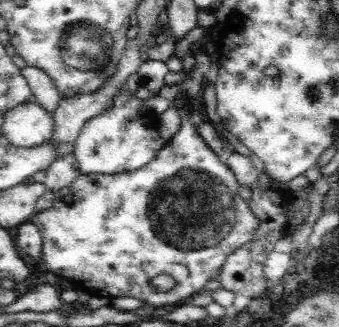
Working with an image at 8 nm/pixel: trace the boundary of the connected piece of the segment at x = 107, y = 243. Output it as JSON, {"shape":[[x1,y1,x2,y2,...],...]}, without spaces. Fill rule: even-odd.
{"shape":[[178,93,174,100,170,101,170,106,174,106,180,118,180,127,178,131,166,142,156,153,154,157,144,167,134,171,124,171,124,173,84,173,80,174,68,187,63,187,55,191,55,198,52,206,35,212,29,218,30,223,36,224,42,236,42,249,40,249,40,258,44,261,45,269,52,271,61,278,66,277,76,290,83,290,97,296,98,298,114,299,118,297,131,297,142,300,145,304,155,307,179,305,188,302,199,292,203,291,206,281,214,277,219,267,224,263,230,253,235,252,241,245,255,241,257,238,257,229,259,219,253,214,249,208,248,201,242,199,238,194,239,183,231,169,220,159,218,154,210,149,200,134,198,133,198,124,193,122,196,106,191,105,189,99,185,99,185,95],[64,195,72,195,74,201,70,203,64,202],[159,275,172,276,175,287,169,291,160,292,154,290,151,281]]}

